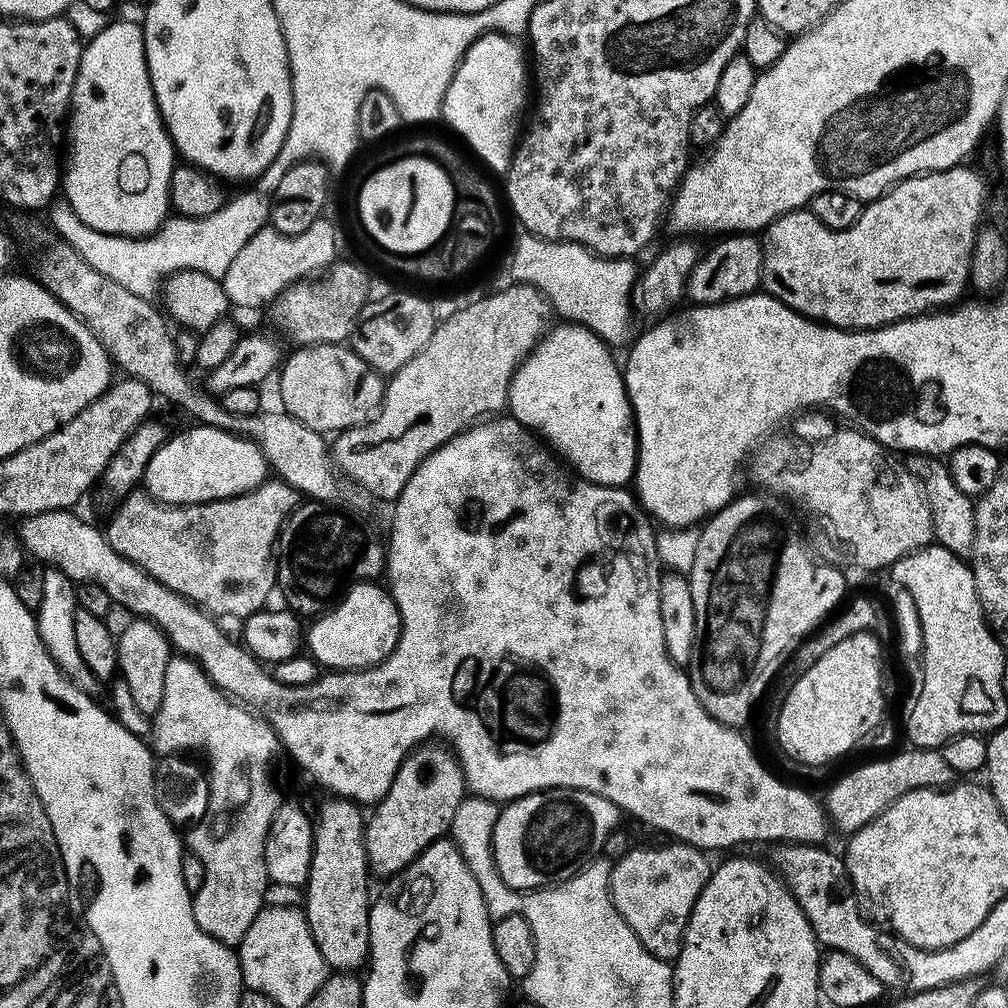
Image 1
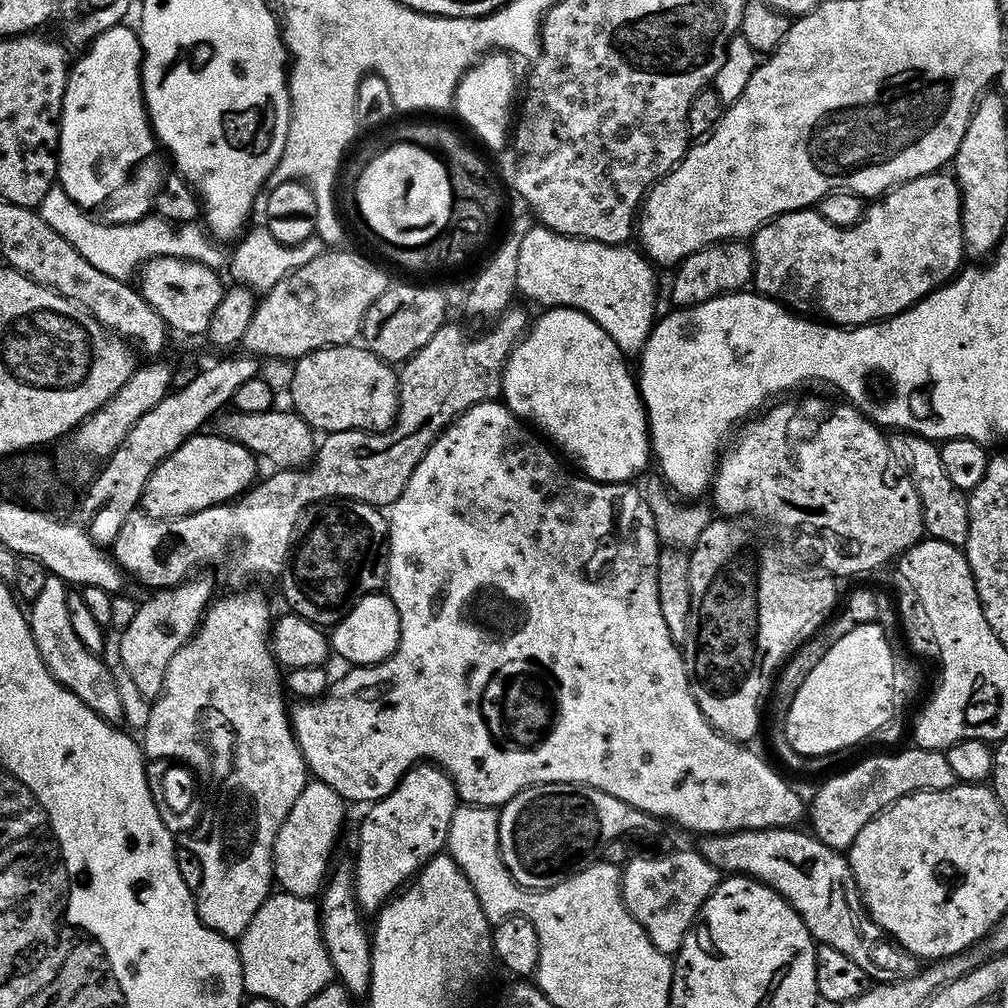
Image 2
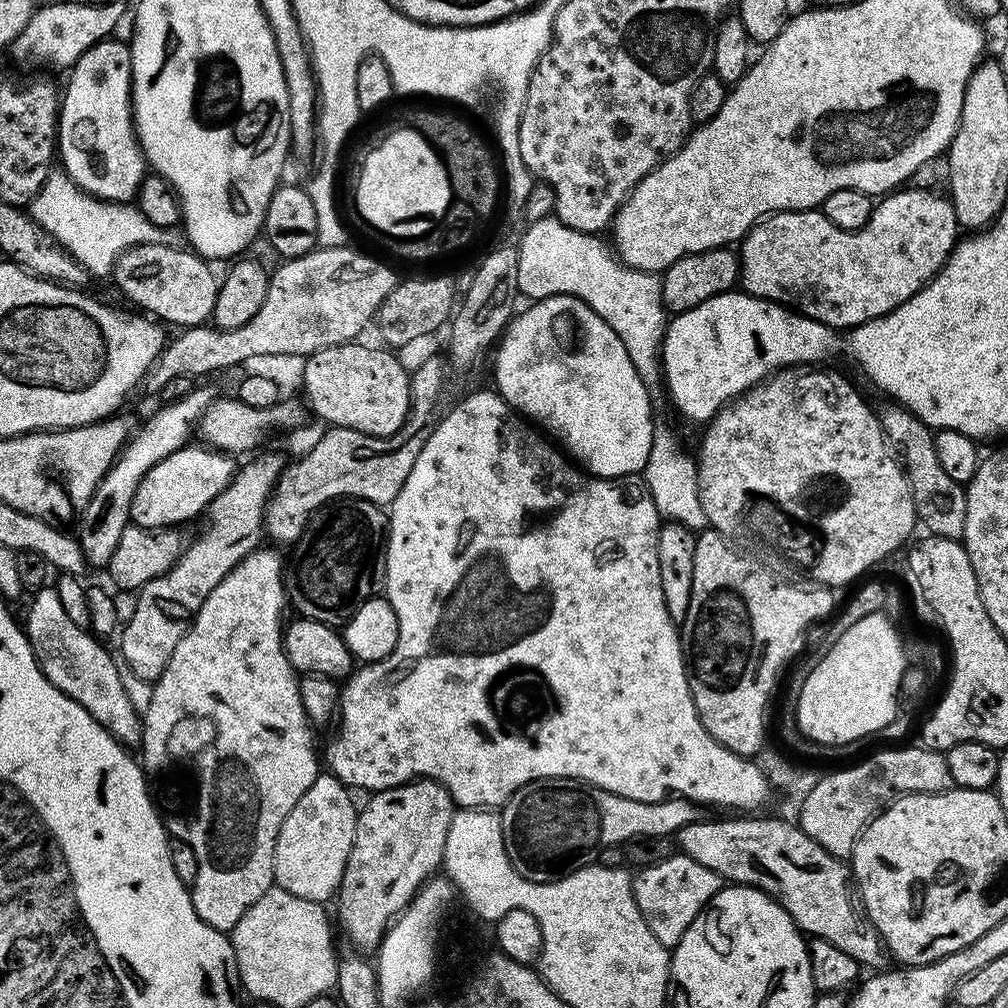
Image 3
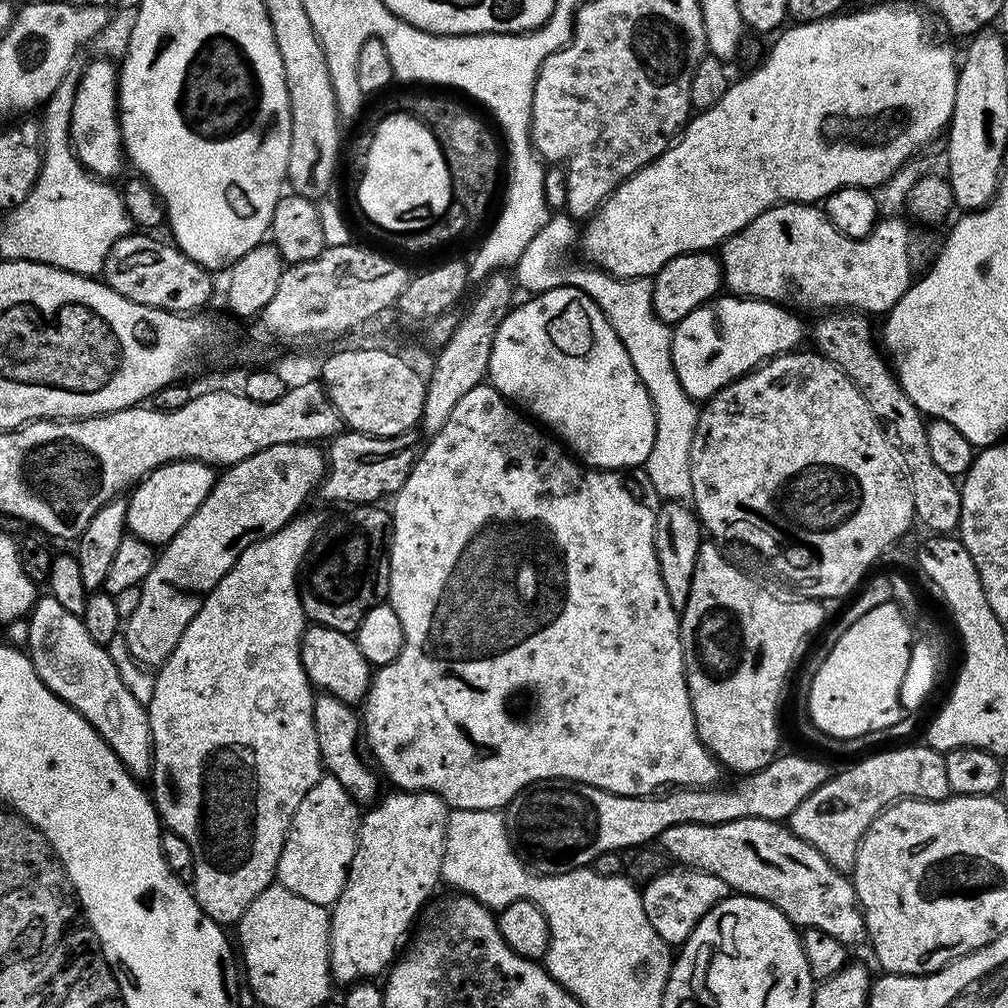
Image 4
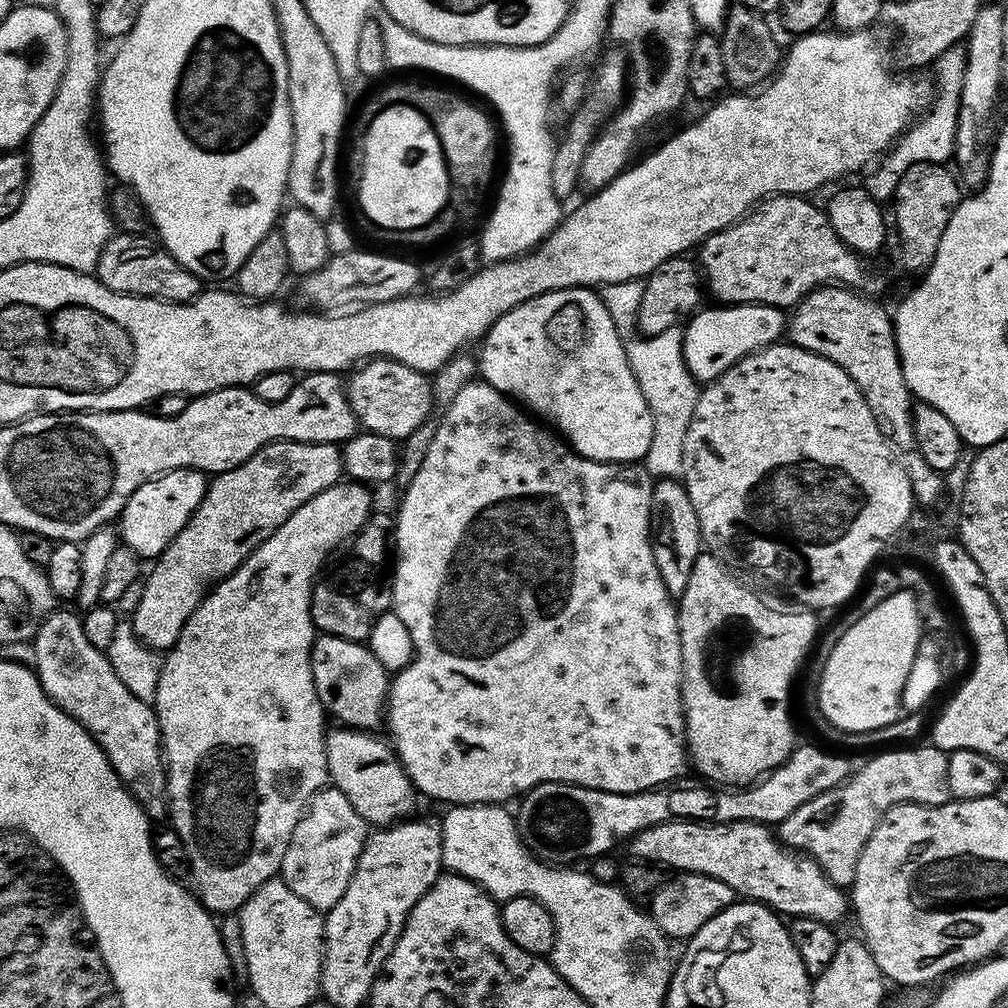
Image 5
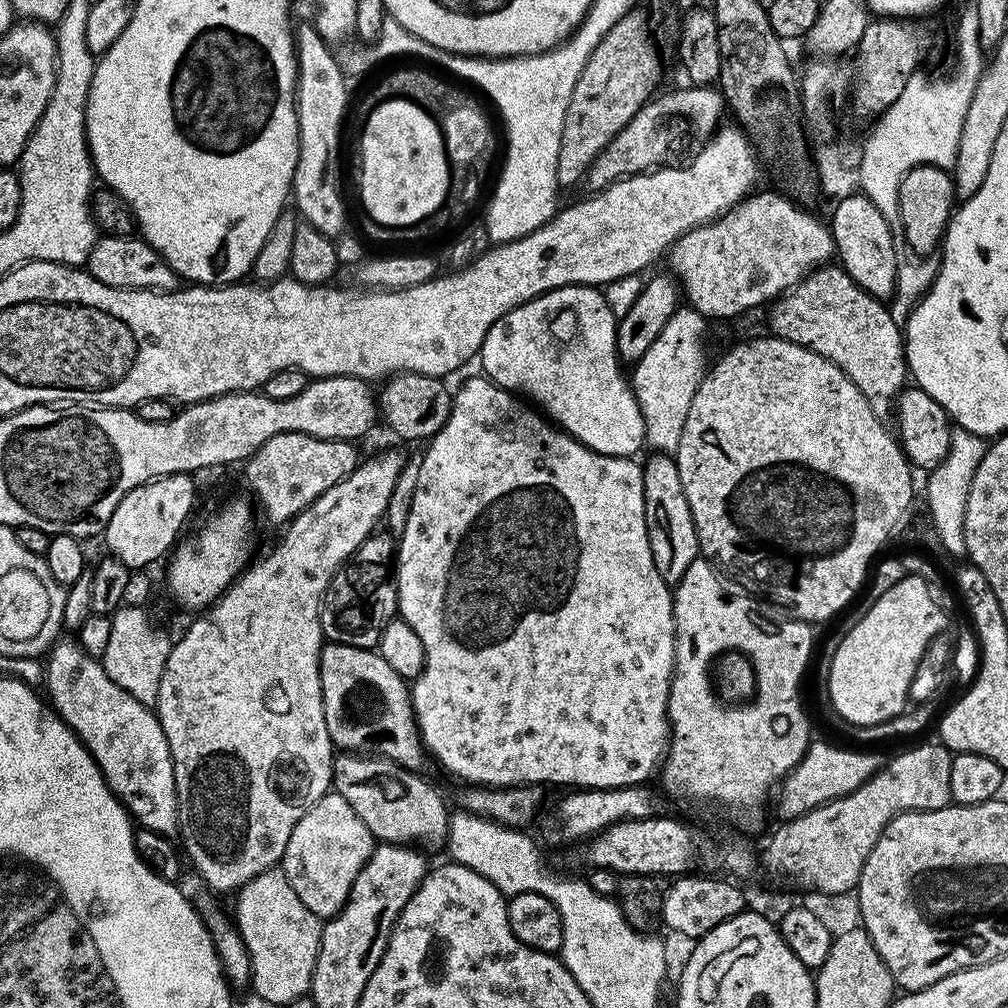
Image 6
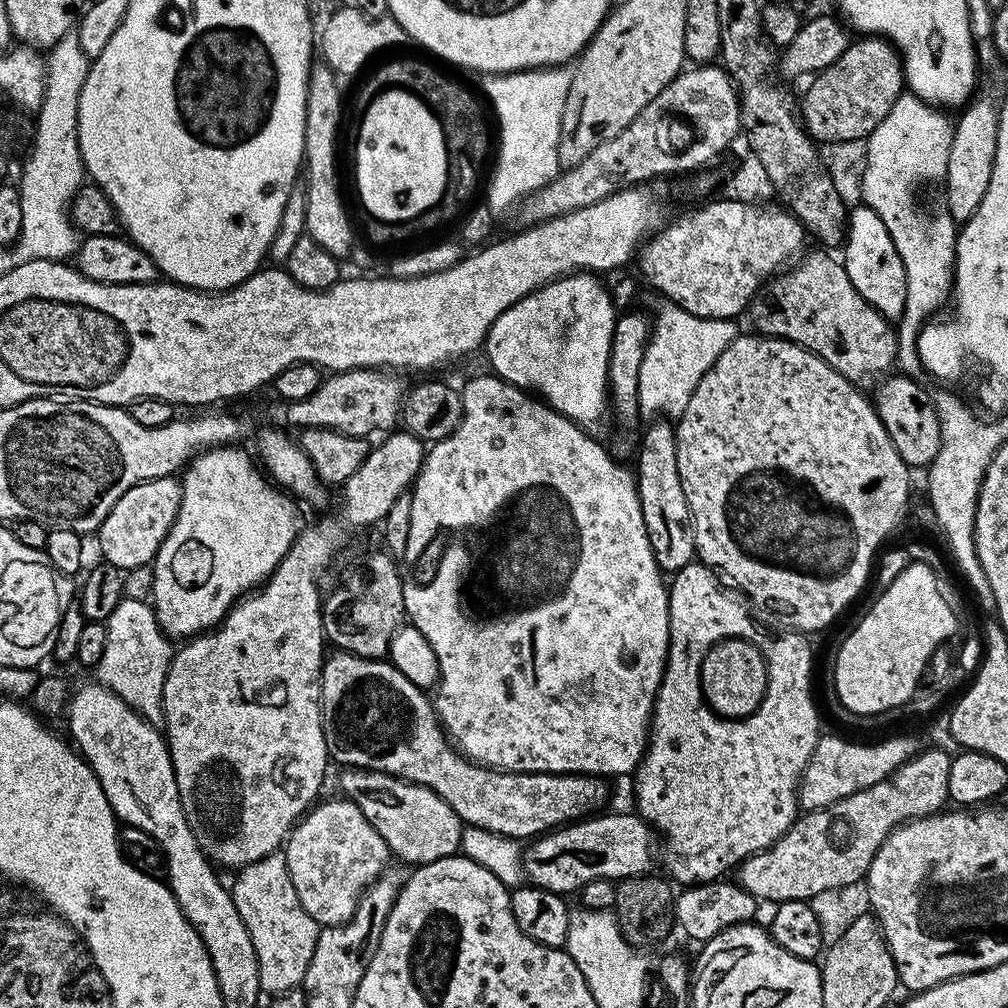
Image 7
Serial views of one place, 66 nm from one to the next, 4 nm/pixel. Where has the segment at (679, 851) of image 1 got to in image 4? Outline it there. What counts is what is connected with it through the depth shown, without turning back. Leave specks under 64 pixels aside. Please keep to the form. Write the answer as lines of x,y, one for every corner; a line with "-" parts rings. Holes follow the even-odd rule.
683,866
669,867
667,872
658,874
658,878
643,885
642,895
646,918
650,918
650,926
658,930
658,934
669,946
683,945
689,934
702,922
702,918
718,902
722,902
730,894
730,889
722,878
714,878
714,874
706,874
702,870

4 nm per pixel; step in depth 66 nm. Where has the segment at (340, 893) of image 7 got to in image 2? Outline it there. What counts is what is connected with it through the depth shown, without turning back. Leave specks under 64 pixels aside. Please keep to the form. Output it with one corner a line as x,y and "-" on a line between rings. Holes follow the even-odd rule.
309,779
274,838
272,874
283,891
312,898
323,889
330,875
328,863
332,860
336,839
344,828
344,808
346,802
338,790
326,786
321,780

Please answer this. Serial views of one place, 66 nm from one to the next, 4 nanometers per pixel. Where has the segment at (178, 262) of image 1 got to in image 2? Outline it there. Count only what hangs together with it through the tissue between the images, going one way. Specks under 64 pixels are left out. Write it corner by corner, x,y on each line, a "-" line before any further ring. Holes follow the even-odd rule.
53,186
47,192
47,195
40,203
38,211
40,216
44,217
46,222
49,222
50,226
53,226
54,230
57,230
58,234
62,235
62,238
66,238
92,266
97,267
104,274
119,280
129,279
131,273
133,275
142,264
152,257
178,257
183,260
194,260
215,269
219,269
221,262
222,265
224,262
224,254
222,258
222,252
219,248
221,245
211,235
208,235
201,225
194,222
190,224
175,224
155,214
149,214
140,220
135,220
133,223
109,224
85,212
59,186

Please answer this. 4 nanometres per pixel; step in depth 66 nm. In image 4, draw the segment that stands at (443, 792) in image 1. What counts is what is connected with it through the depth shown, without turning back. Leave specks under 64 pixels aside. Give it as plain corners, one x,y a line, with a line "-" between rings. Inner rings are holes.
392,790
386,796
377,799
369,807
373,808
361,815
360,833
354,858
350,862
346,886
330,908
328,957
332,978
337,985
351,986
357,982
368,982
376,978
380,971
381,975
397,959
396,947
404,935
409,935
413,927
412,919
425,911
426,905
437,895
436,887
442,884
442,856
446,847
450,811
448,803
433,792

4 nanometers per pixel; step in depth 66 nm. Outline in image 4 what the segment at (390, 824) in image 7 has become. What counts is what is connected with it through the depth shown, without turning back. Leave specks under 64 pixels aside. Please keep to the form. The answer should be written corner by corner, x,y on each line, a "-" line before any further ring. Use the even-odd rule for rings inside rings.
320,694
313,699
312,717
314,718
314,734
318,738
320,762
326,769
327,775
338,778
338,782
342,782
342,786
352,795
353,800
372,802
381,795
381,777
377,769
367,759
364,761
360,757
359,750
356,749
356,740
358,744
362,736
362,724
357,713
355,716
352,712
355,712
353,705
344,704
337,696

